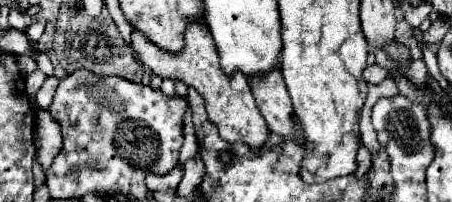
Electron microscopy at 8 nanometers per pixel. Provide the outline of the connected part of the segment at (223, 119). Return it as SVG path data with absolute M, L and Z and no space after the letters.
M201 21L189 23L189 27L185 31L185 49L181 53L169 53L169 51L155 47L153 43L147 43L147 37L143 37L139 31L133 31L131 41L133 41L133 49L141 55L143 65L149 67L155 75L167 77L173 81L179 79L187 87L193 87L205 99L207 117L219 129L219 135L223 141L227 141L227 143L243 141L251 149L263 147L263 143L267 141L267 135L269 135L269 127L255 105L251 87L241 73L237 73L235 77L227 77L223 73L223 69L219 67L219 55L215 51L211 31L207 31L205 23L201 23Z

